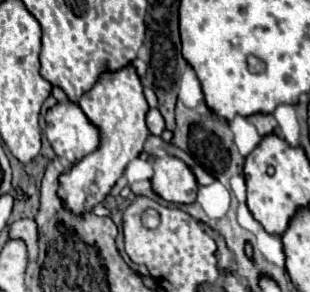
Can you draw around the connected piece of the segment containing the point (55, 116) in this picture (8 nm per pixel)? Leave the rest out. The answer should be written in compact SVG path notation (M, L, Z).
M58 102L48 110L44 132L56 156L72 164L96 150L100 142L96 126L92 126L80 106L72 102Z

